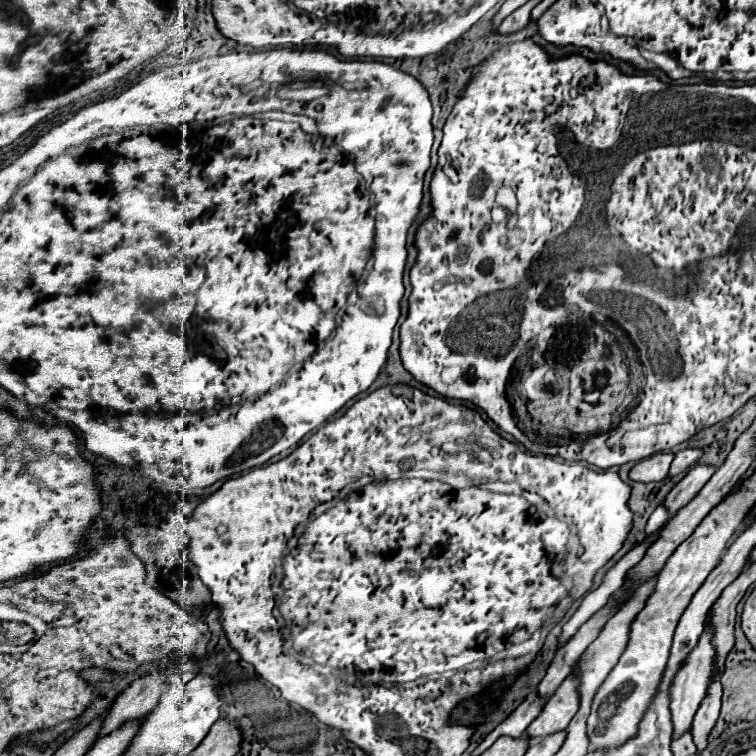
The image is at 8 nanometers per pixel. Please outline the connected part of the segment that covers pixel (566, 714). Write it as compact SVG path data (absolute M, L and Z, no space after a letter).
M575 664L573 672L561 682L561 686L543 706L541 714L529 726L527 730L529 738L543 738L561 728L567 728L569 720L577 714L577 704L579 704L577 684L579 684L579 676L577 676L577 664Z

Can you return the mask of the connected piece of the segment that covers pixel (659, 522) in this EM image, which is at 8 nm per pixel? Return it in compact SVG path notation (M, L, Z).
M659 504L659 506L657 506L657 510L653 512L653 516L651 516L651 518L649 518L649 522L647 522L647 528L645 528L647 536L651 536L653 532L661 530L661 528L667 524L667 520L669 520L669 514L667 514L665 506L663 506L663 504Z

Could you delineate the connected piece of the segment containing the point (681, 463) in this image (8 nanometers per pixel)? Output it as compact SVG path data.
M687 448L687 450L677 452L677 454L675 454L675 460L673 460L673 464L671 464L669 474L675 476L675 474L679 474L679 472L689 470L691 466L695 466L695 464L699 462L701 456L703 456L703 450L701 450L701 448Z

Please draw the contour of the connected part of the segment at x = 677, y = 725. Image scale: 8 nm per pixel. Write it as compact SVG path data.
M705 628L705 632L701 634L701 640L697 644L697 648L687 656L687 660L683 662L681 670L675 674L669 696L671 696L671 714L673 714L673 738L679 738L683 732L687 732L691 728L693 716L701 704L701 700L707 694L707 686L711 682L711 676L715 672L715 650L711 646L711 634L709 628Z

